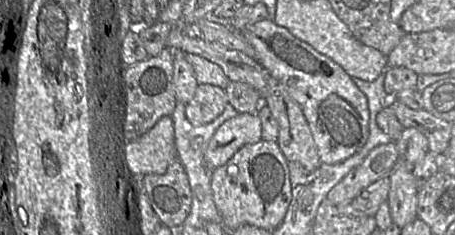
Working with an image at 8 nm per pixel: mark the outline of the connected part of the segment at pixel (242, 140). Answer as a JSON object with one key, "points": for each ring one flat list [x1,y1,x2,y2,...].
{"points":[[238,113,225,121,208,144,205,153,207,168,212,171,223,166,242,147,261,141,261,131,261,120,256,113]]}

